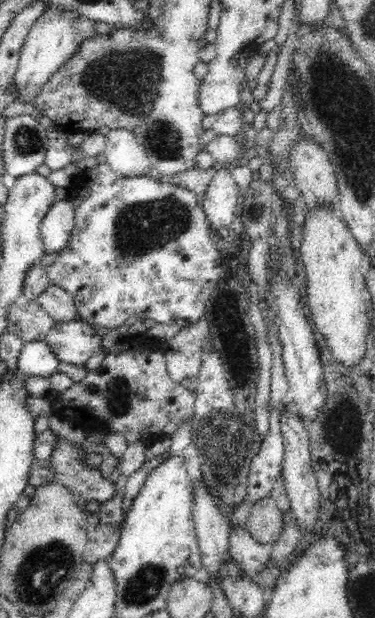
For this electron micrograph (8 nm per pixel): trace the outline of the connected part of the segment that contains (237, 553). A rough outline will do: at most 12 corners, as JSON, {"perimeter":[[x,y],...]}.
{"perimeter":[[229,531],[231,560],[252,577],[263,573],[270,555],[246,532]]}

